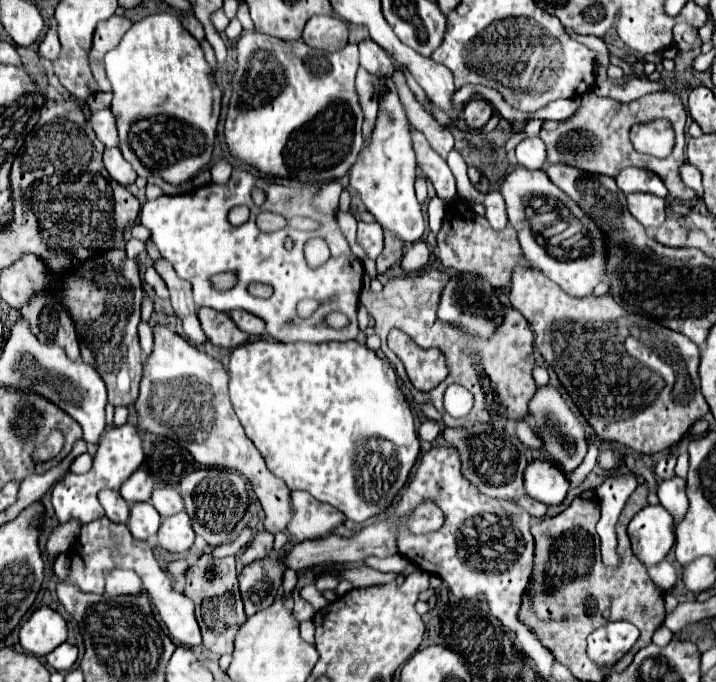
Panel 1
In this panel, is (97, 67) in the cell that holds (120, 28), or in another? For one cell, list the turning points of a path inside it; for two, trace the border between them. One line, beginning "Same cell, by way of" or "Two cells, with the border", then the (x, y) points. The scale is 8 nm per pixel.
Same cell, by way of (103, 46)

